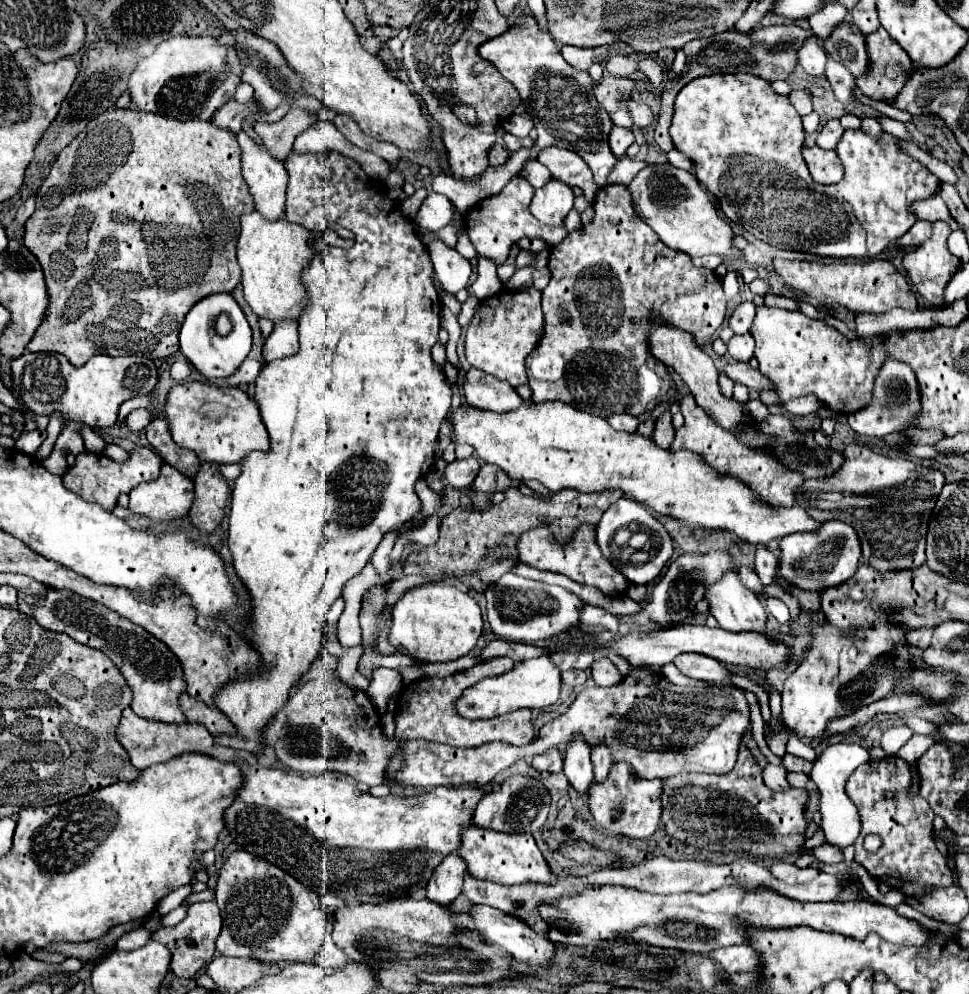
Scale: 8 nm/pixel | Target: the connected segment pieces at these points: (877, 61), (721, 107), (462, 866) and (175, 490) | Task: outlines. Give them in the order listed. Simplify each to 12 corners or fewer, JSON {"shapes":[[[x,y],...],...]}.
{"shapes":[[[886,30],[868,36],[870,65],[855,79],[872,100],[892,100],[910,56]],[[770,82],[678,92],[670,136],[732,222],[778,248],[875,258],[940,184],[846,130],[814,184]],[[450,854],[434,870],[428,900],[448,904],[462,892],[468,872],[462,856]],[[164,464],[130,492],[130,510],[154,522],[182,520],[194,482]]]}

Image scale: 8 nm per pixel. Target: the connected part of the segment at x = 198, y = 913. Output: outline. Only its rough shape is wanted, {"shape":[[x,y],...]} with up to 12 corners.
{"shape":[[214,900],[194,902],[174,928],[158,928],[176,976],[214,958],[222,928]]}

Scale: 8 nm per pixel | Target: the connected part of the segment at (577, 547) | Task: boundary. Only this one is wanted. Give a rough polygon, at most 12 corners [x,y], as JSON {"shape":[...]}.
{"shape":[[542,522],[518,538],[518,560],[622,596],[632,582],[600,552],[596,526],[560,542]]}

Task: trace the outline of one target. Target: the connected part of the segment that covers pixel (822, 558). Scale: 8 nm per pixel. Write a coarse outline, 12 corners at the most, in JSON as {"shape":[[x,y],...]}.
{"shape":[[850,524],[780,540],[780,576],[820,592],[860,566]]}

